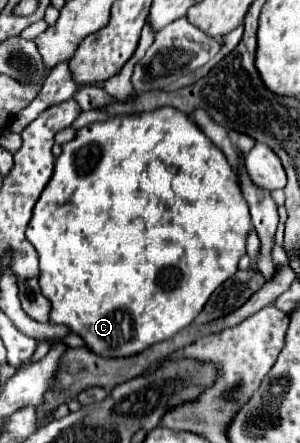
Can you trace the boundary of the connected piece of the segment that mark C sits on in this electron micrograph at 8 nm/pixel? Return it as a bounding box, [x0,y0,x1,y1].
[27,108,253,358]

